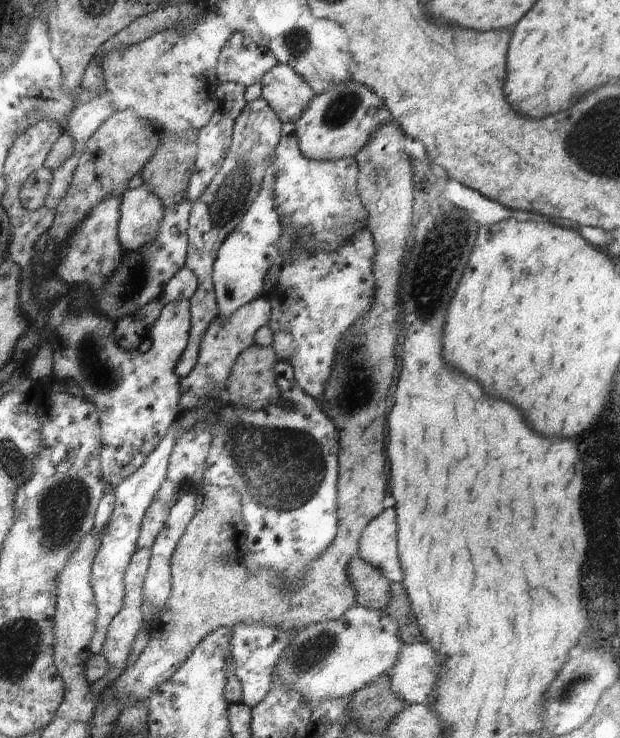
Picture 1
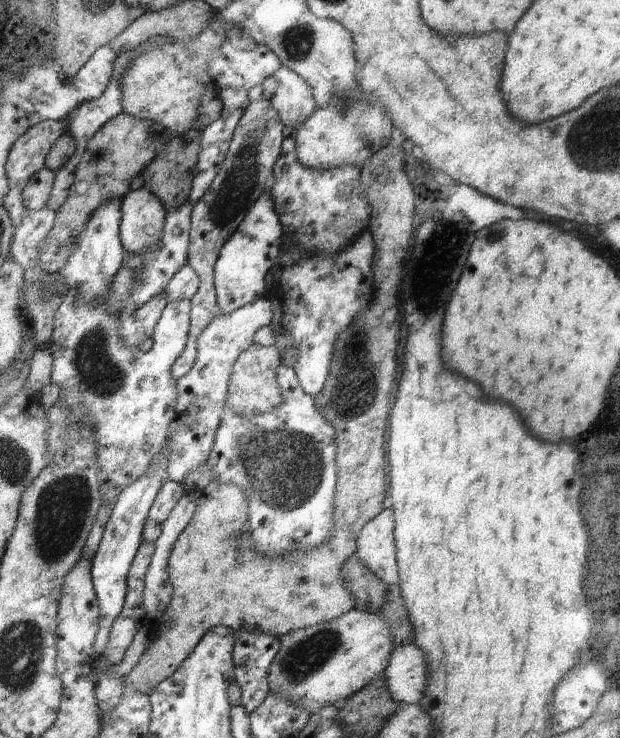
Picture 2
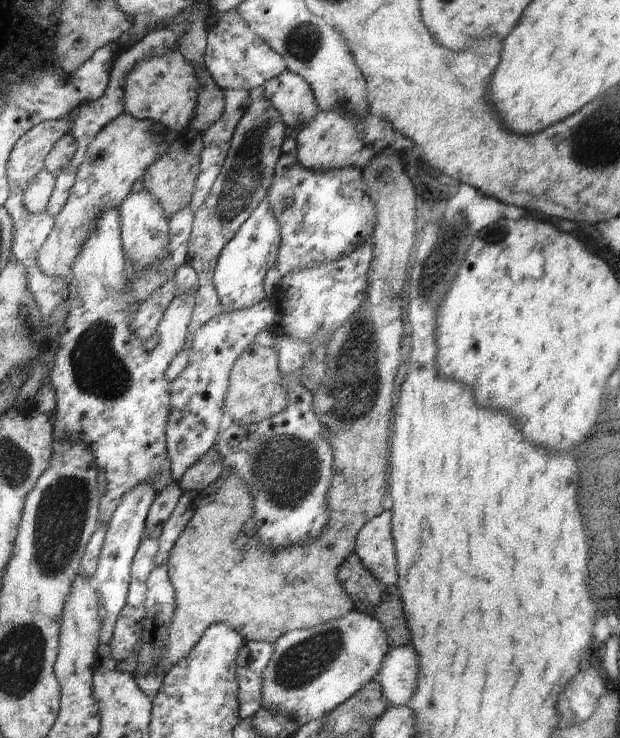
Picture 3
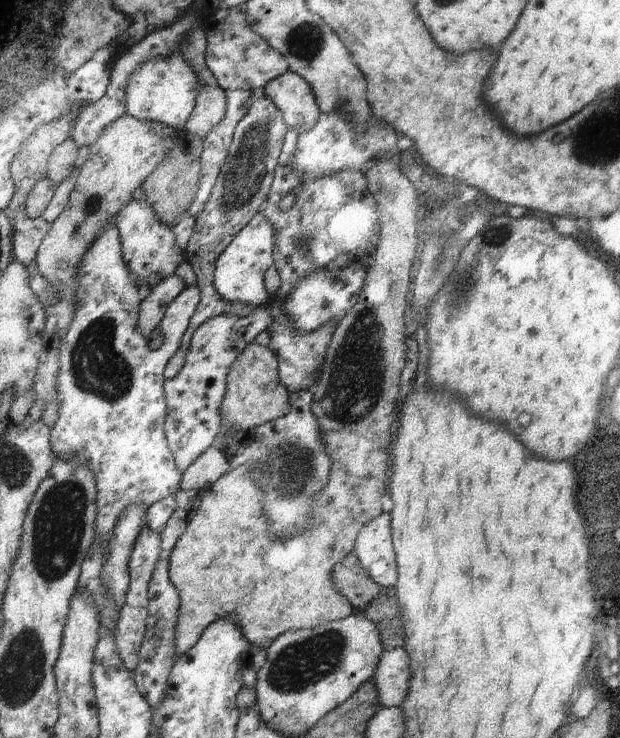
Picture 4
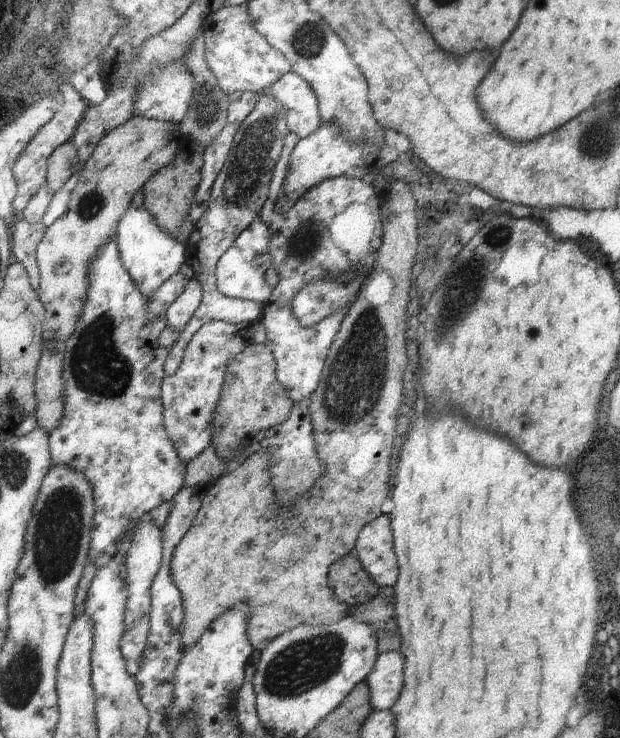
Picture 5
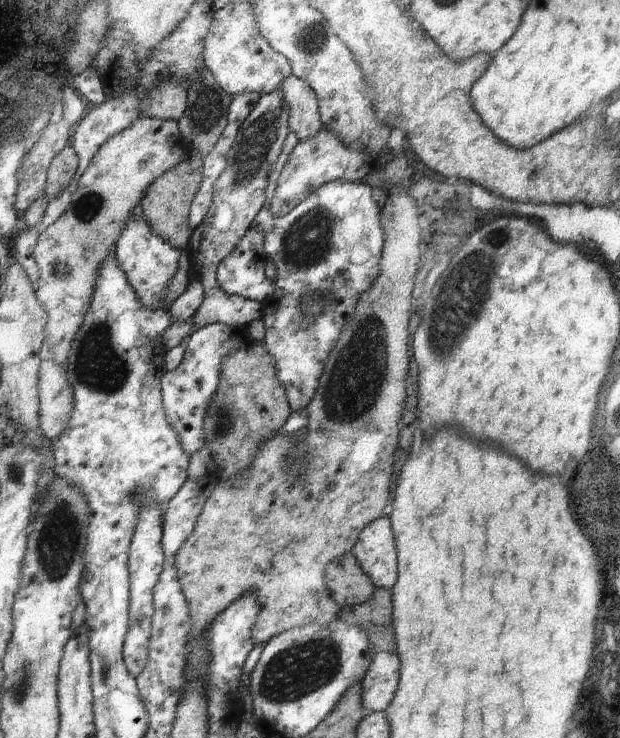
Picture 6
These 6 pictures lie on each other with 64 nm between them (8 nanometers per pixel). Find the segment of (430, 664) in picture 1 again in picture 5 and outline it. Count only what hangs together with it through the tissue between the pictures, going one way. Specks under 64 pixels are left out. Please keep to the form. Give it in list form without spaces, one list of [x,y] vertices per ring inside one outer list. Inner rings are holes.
[[[399,650],[379,653],[377,656],[372,670],[364,680],[369,688],[369,703],[374,710],[390,711],[396,702],[403,685],[404,661],[403,654]]]

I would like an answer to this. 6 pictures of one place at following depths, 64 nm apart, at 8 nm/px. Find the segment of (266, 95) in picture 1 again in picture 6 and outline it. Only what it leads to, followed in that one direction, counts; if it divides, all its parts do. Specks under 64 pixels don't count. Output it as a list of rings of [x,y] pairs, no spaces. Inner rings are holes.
[[[290,75],[279,86],[289,111],[289,130],[297,139],[305,141],[315,137],[323,128],[316,93],[307,82]]]

